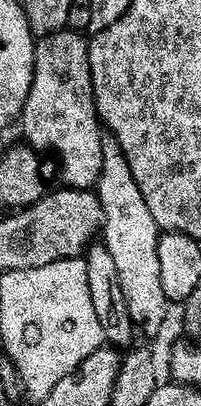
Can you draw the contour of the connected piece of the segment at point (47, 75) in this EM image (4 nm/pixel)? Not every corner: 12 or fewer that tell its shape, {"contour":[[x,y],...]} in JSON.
{"contour":[[43,36],[18,120],[67,188],[102,171],[89,42]]}

